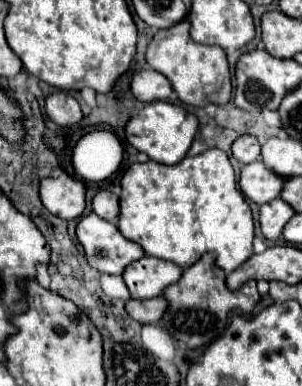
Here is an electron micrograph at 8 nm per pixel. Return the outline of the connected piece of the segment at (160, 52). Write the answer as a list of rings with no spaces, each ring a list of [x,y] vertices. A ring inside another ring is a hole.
[[[181,20],[167,30],[159,30],[147,46],[147,64],[167,76],[183,104],[195,108],[205,108],[207,104],[223,106],[231,100],[231,80],[225,52],[223,48],[207,48],[193,42],[189,36],[189,28],[191,24],[187,20]]]

